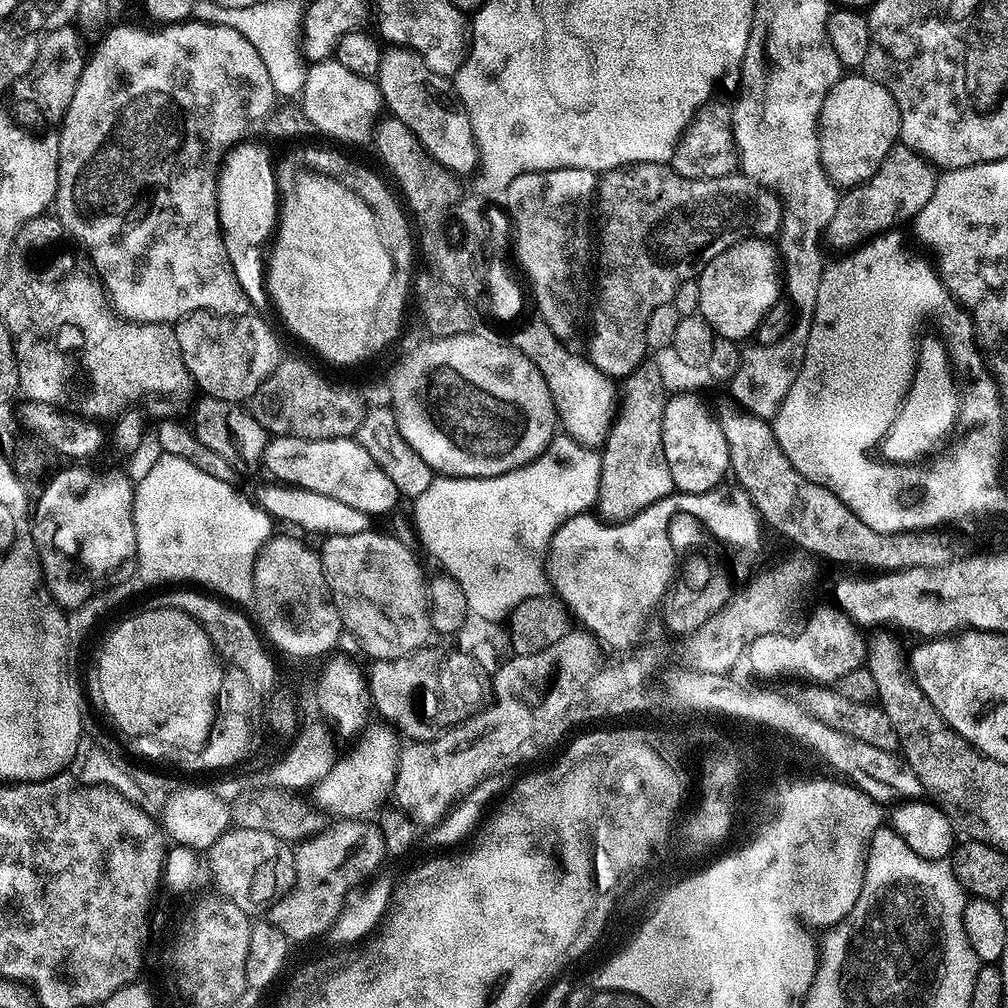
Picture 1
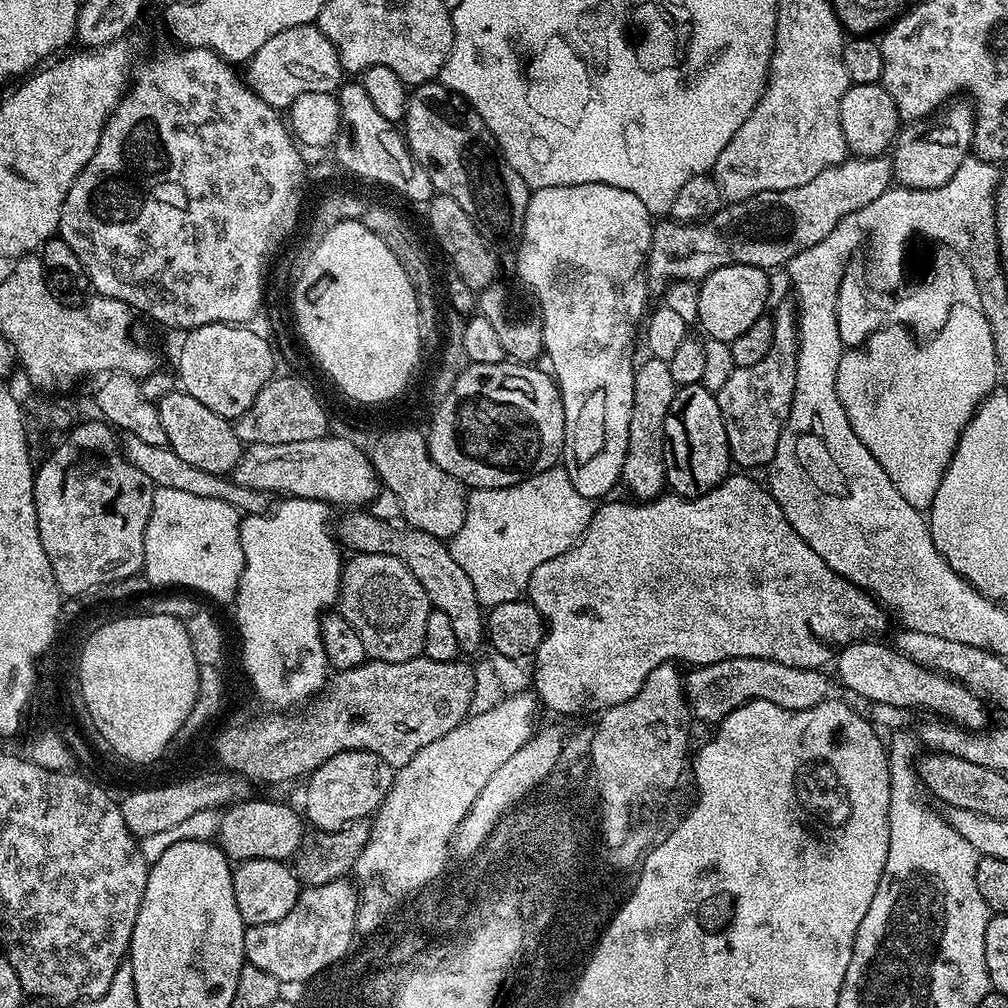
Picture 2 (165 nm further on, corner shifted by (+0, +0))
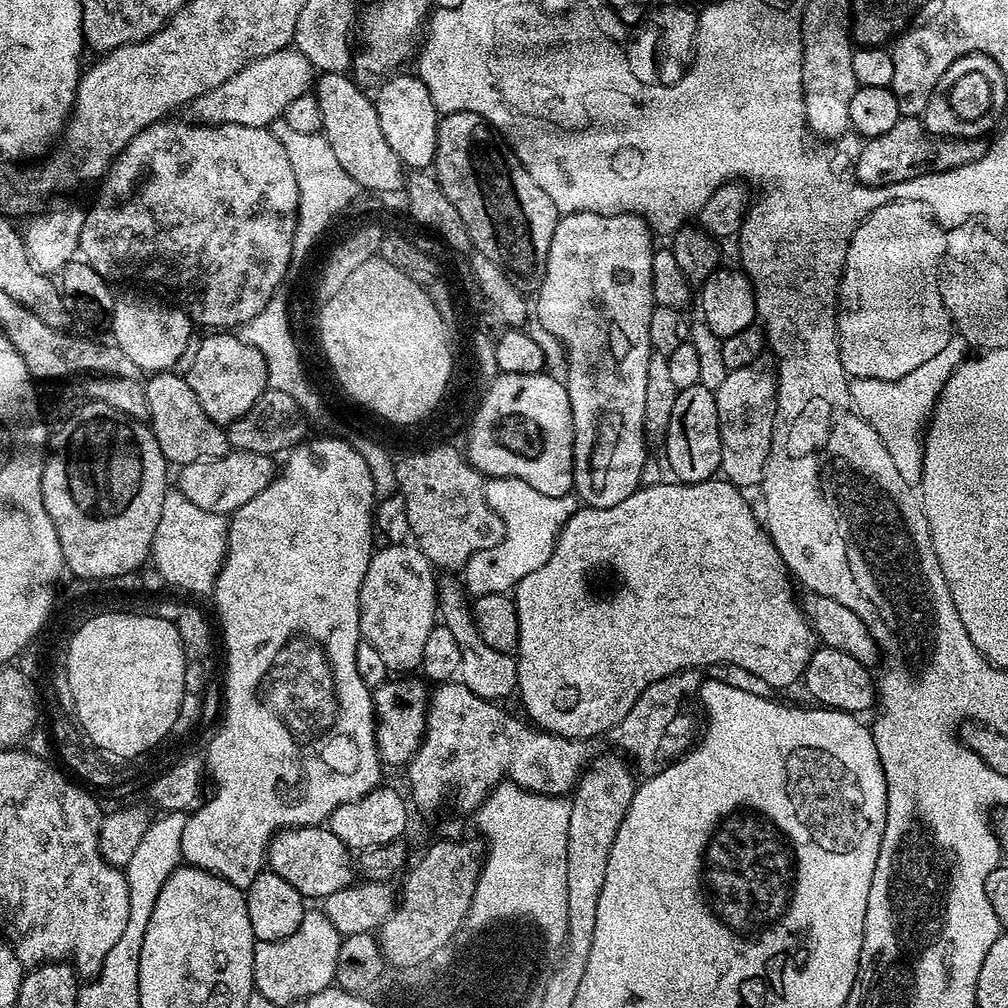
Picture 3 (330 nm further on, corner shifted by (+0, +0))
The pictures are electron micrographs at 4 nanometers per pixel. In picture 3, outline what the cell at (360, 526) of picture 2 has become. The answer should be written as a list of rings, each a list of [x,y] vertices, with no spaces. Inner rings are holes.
[[[459,579],[443,580],[438,584],[438,620],[458,641],[458,650],[462,650],[462,666],[458,673],[459,683],[464,684],[474,694],[484,700],[504,702],[508,695],[518,688],[516,679],[517,661],[509,653],[494,650],[494,646],[486,646],[482,642],[482,634],[472,620],[472,606],[469,593]]]

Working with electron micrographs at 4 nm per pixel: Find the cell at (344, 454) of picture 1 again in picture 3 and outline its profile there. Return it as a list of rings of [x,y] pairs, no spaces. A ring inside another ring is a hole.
[[[230,450],[222,458],[214,458],[210,462],[190,462],[183,465],[179,469],[180,484],[178,484],[178,490],[183,496],[190,498],[190,502],[194,502],[194,506],[202,506],[202,510],[231,514],[238,511],[242,506],[246,506],[246,502],[250,502],[250,498],[262,494],[262,490],[266,490],[266,486],[272,484],[274,479],[272,462],[274,462],[273,457],[266,454]]]

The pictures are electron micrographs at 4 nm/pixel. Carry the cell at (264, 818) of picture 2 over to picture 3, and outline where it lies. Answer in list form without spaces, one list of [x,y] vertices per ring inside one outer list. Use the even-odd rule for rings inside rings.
[[[313,826],[310,828],[285,828],[277,831],[268,843],[266,864],[273,872],[277,872],[294,890],[298,890],[305,898],[317,896],[323,898],[343,888],[351,888],[354,877],[348,867],[353,867],[350,849],[327,828]]]

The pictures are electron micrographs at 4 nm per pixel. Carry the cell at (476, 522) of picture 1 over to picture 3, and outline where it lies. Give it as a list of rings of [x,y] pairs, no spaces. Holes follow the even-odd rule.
[[[513,476],[485,479],[484,497],[494,514],[502,518],[504,537],[502,542],[474,554],[464,563],[462,583],[473,597],[511,593],[526,574],[534,574],[538,566],[546,566],[564,524],[578,511],[575,495],[547,496],[525,480]]]

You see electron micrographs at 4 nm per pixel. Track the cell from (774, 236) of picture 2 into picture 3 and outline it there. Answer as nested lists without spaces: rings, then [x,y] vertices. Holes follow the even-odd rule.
[[[901,116],[898,122],[894,122],[894,127],[890,130],[886,130],[886,134],[882,134],[881,136],[874,136],[871,137],[861,147],[860,153],[858,154],[858,158],[854,162],[854,175],[857,180],[860,181],[861,184],[865,184],[867,188],[881,188],[882,186],[886,186],[887,184],[897,184],[898,182],[906,182],[907,180],[913,180],[914,178],[918,178],[919,176],[923,176],[925,172],[935,172],[937,169],[943,170],[949,166],[953,168],[957,168],[958,166],[962,166],[966,162],[974,162],[976,159],[980,157],[980,155],[986,150],[986,144],[983,139],[980,138],[956,138],[953,139],[951,142],[944,142],[948,144],[939,144],[936,140],[931,140],[929,129],[925,128],[923,123],[915,116]]]

